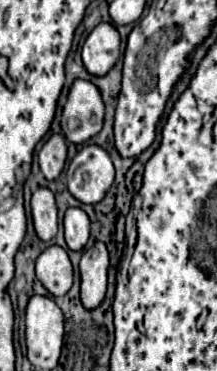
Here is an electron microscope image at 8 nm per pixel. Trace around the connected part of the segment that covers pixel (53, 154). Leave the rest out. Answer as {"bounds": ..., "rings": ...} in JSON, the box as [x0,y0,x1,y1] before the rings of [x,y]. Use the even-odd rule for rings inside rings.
{"bounds":[39,135,67,181],"rings":[[[53,135],[43,149],[39,151],[39,167],[41,173],[45,175],[47,181],[53,181],[59,177],[59,173],[65,167],[65,159],[67,159],[67,145],[65,145],[65,137],[63,135]]]}

